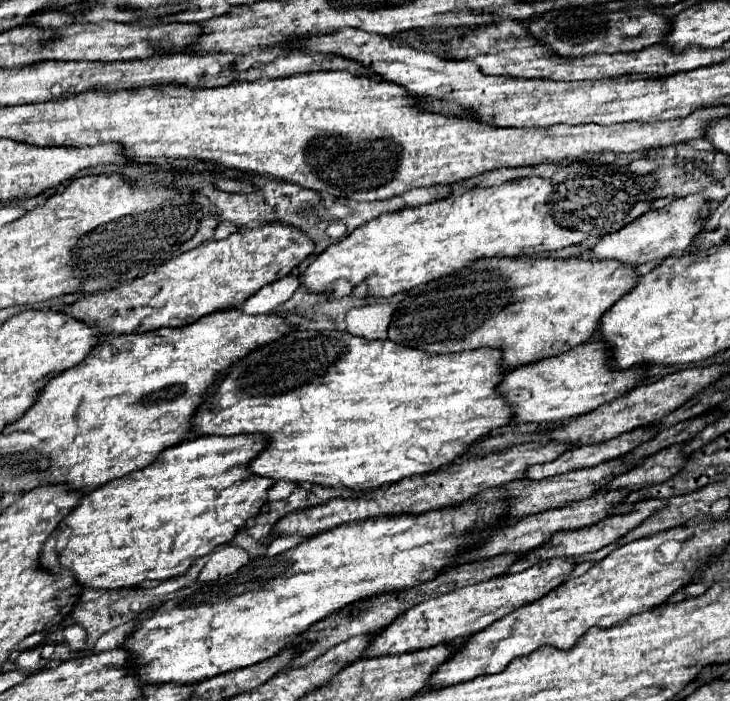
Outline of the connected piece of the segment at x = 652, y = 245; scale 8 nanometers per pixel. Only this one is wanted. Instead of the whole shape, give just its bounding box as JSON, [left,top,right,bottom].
[590,195,708,265]

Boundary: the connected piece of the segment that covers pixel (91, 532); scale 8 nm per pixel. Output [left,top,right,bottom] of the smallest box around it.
[42,435,276,589]

